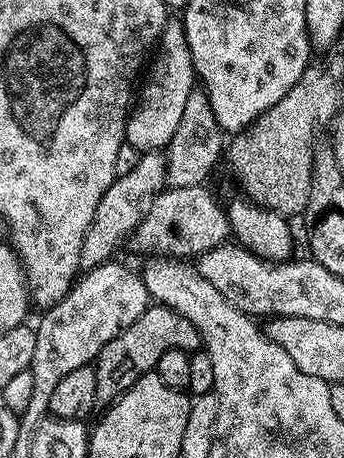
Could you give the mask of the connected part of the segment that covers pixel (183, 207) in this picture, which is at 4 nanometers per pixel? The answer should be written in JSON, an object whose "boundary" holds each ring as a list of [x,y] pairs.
{"boundary":[[[200,184],[179,189],[169,187],[163,189],[148,207],[144,219],[134,229],[132,245],[134,241],[135,247],[143,249],[146,255],[165,255],[171,259],[197,259],[203,253],[212,251],[217,245],[227,244],[231,232],[230,221],[226,218],[226,210],[221,204],[218,206],[217,199],[206,188],[205,184]]]}

